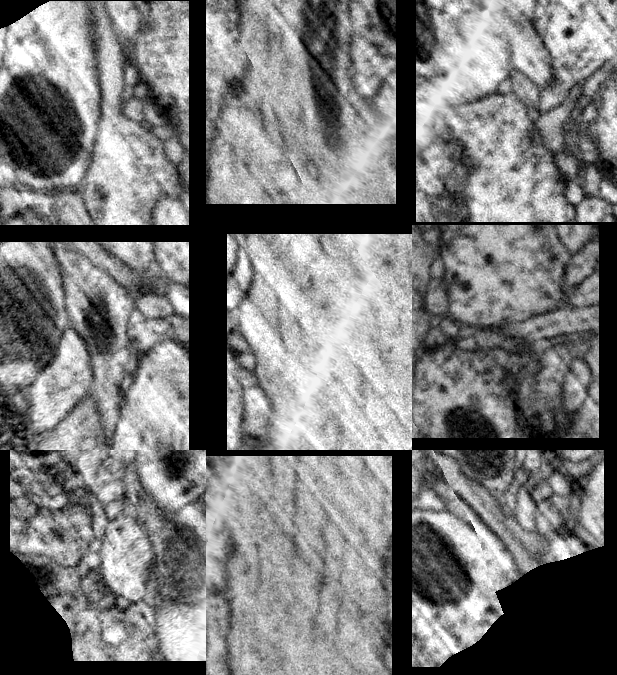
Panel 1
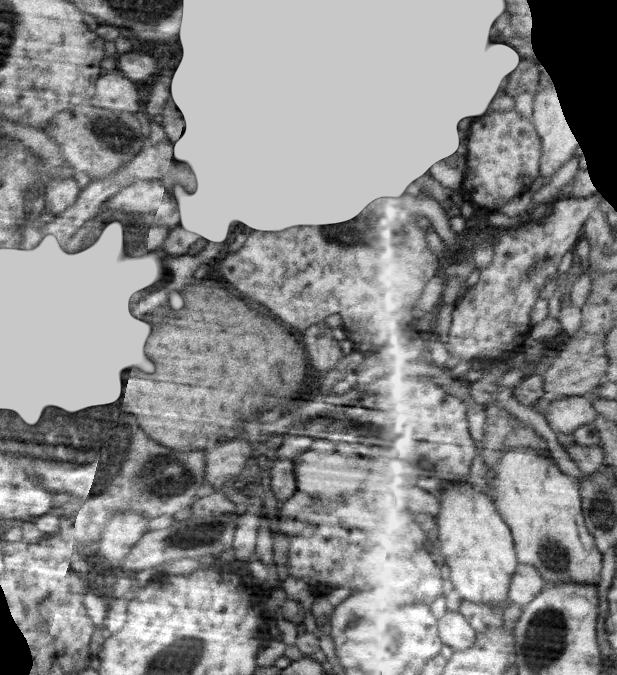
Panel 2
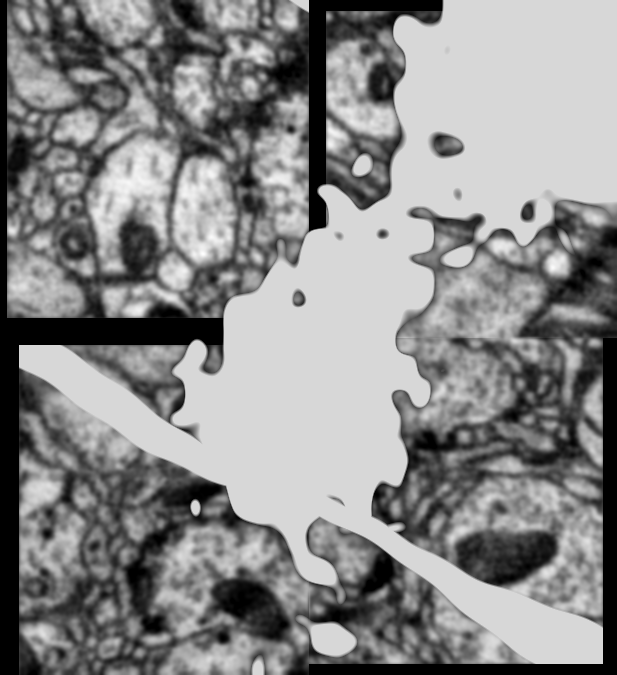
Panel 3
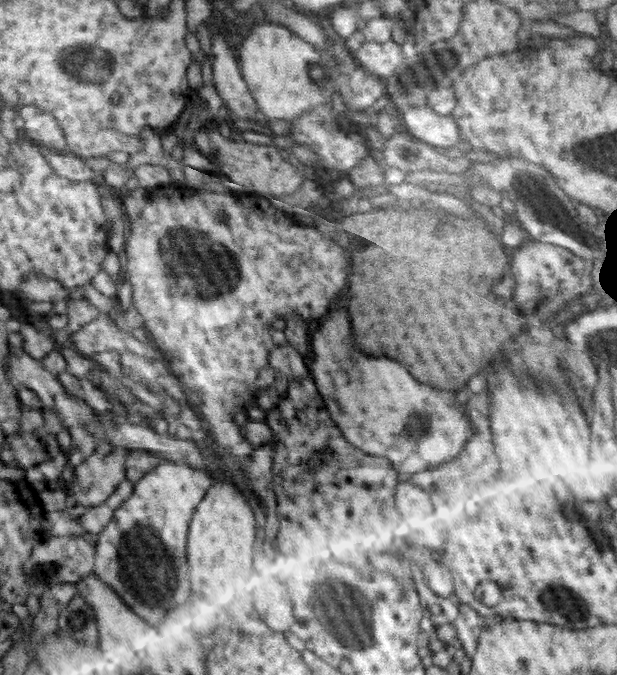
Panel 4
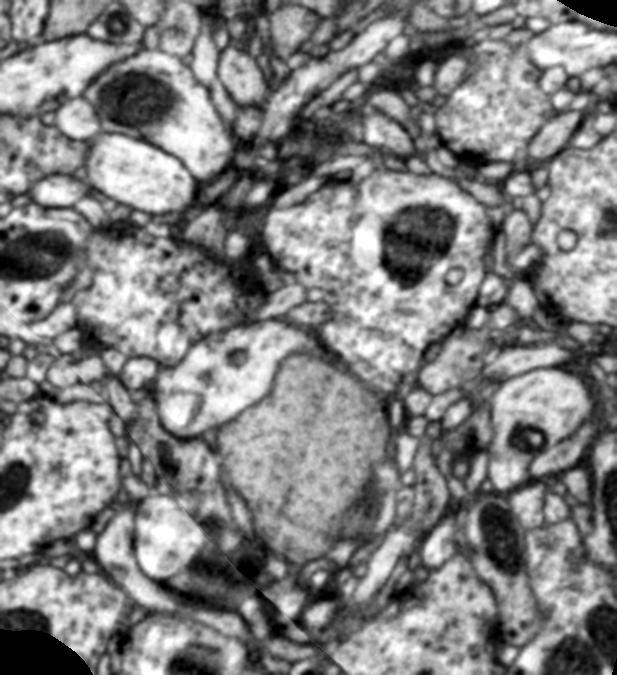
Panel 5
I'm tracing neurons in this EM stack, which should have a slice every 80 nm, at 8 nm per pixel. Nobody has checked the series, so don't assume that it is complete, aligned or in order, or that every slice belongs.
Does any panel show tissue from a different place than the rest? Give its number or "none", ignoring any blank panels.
1

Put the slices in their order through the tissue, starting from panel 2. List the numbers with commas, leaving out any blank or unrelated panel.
2, 3, 5, 4

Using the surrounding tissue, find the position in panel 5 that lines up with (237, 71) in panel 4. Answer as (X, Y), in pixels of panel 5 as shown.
(559, 364)

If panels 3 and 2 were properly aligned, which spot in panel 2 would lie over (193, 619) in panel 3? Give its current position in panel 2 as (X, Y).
(231, 660)

